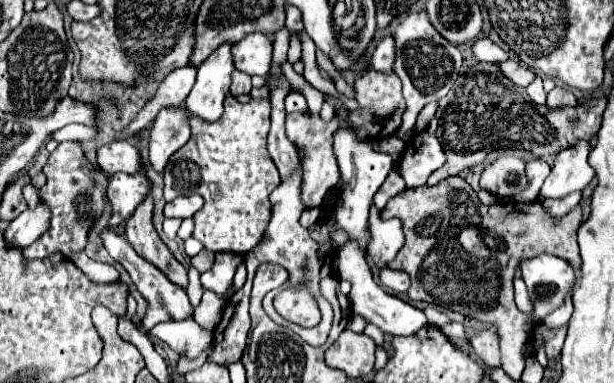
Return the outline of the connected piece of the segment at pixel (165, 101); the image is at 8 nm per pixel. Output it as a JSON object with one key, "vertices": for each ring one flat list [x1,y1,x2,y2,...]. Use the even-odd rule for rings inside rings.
{"vertices":[[185,66,179,72,171,72,157,88,157,92,153,94,153,98,145,104,145,108,121,130,121,134,117,136,117,140,125,140,131,134,139,132,141,128,149,126,153,122,153,118,159,114,159,110,163,108,175,108,179,104,183,104,183,100,187,98,187,94,193,88,195,82,195,74,197,68,193,66]]}

